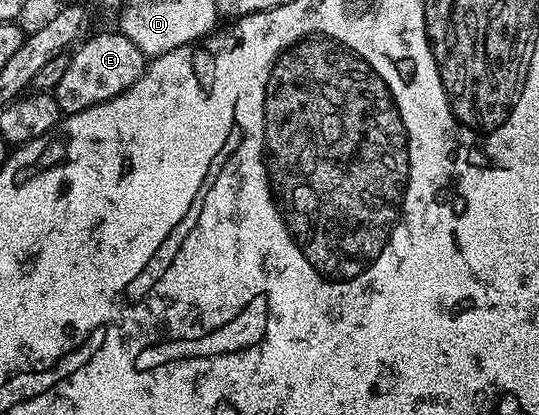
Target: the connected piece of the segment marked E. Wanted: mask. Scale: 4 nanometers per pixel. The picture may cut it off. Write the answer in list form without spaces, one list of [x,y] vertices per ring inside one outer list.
[[[112,29],[94,35],[82,40],[74,48],[69,69],[65,69],[61,81],[57,81],[55,86],[53,94],[63,115],[81,113],[93,105],[117,97],[125,89],[129,89],[129,85],[133,85],[133,81],[137,81],[137,77],[141,77],[143,72],[145,56],[122,31]]]

